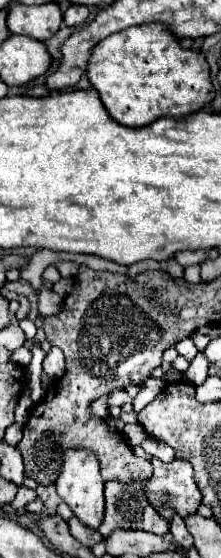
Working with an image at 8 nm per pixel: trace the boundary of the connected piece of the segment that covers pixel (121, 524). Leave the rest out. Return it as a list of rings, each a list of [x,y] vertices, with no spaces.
[[[108,480],[106,482],[106,516],[98,528],[102,536],[112,530],[146,530],[158,536],[170,532],[170,522],[162,518],[156,508],[148,502],[144,486],[148,480]]]

